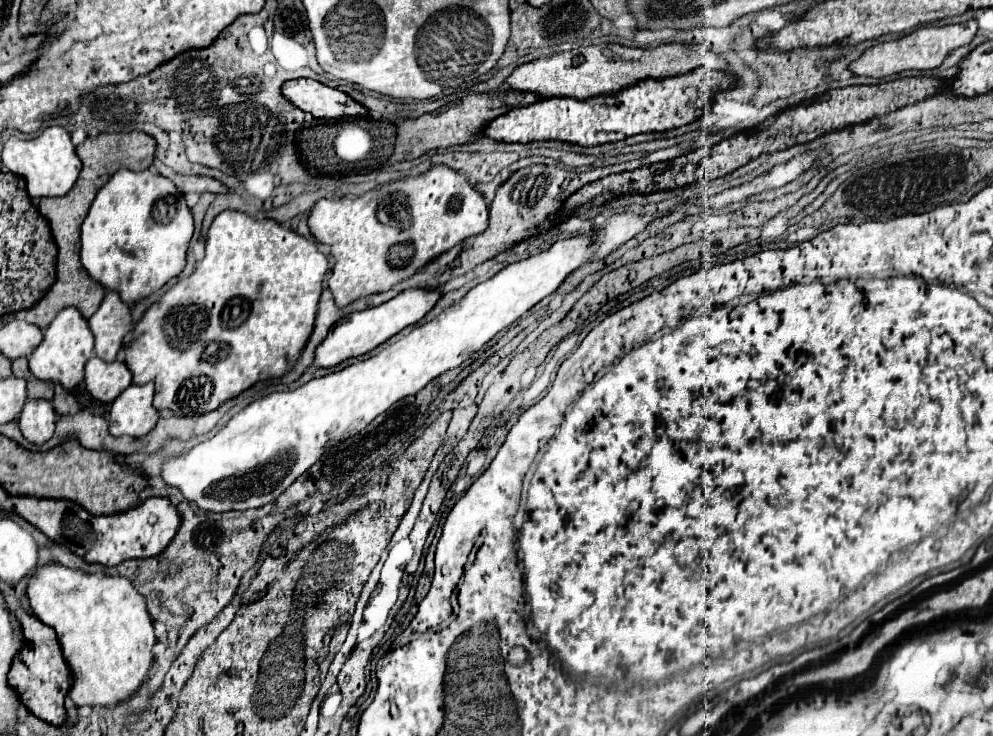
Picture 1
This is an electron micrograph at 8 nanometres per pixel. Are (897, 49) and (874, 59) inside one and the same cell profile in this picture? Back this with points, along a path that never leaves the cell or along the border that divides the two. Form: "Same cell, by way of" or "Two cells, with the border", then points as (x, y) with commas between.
Same cell, by way of (885, 57)

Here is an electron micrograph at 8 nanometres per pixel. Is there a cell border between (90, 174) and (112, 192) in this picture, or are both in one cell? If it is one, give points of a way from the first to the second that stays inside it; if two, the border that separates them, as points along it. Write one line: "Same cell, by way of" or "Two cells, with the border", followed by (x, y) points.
Two cells, with the border (80, 236), (82, 222), (86, 219), (90, 206), (96, 199), (96, 194), (120, 168), (129, 168), (133, 171), (144, 171), (152, 168)

